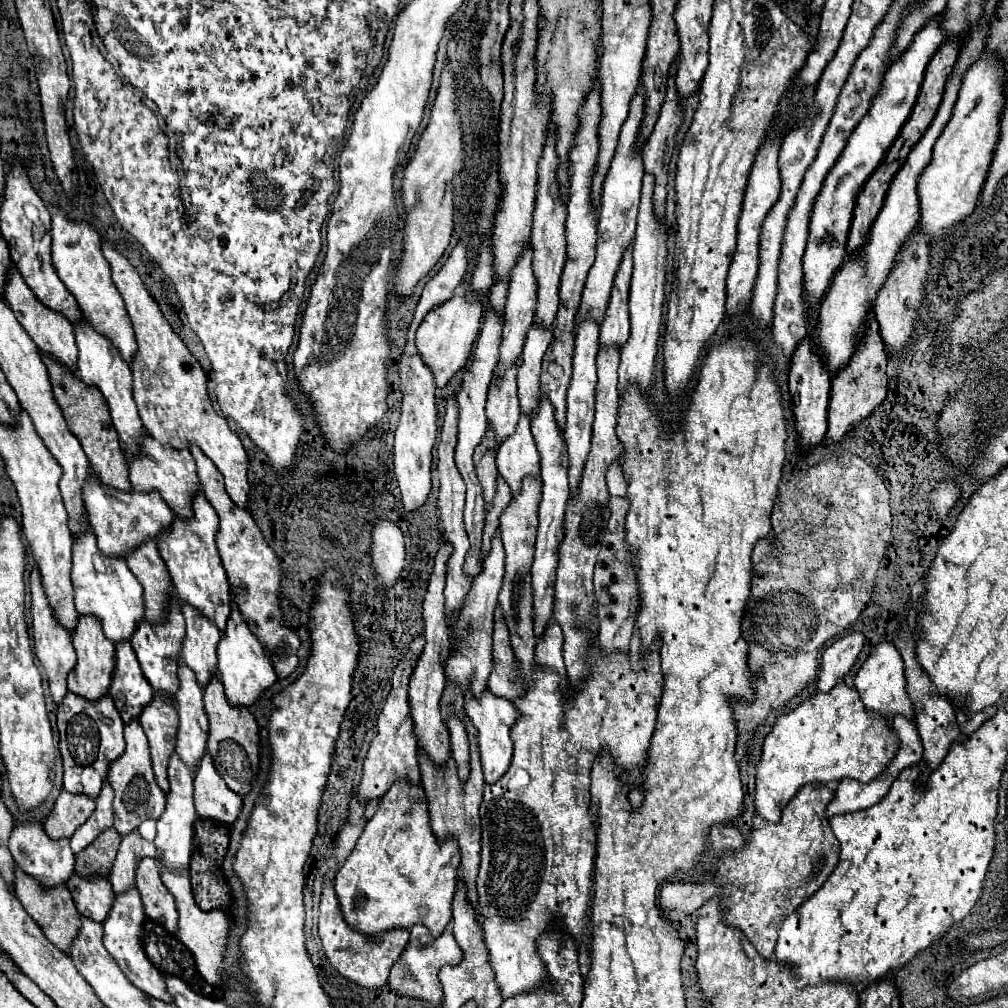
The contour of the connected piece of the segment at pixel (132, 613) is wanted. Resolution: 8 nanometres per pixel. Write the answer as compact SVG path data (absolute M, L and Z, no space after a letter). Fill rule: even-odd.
M88 528L84 538L74 540L72 546L72 584L74 584L74 602L76 602L76 610L80 614L86 616L96 616L102 622L104 634L108 640L112 640L114 644L126 642L132 638L132 634L136 632L138 624L144 620L144 598L142 598L142 586L136 580L136 576L128 570L126 562L122 558L102 558L106 568L104 570L96 570L94 564L94 556L98 556L98 548L96 548L96 536L94 532Z

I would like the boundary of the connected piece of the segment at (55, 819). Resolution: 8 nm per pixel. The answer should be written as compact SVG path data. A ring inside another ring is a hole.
M62 790L44 824L44 830L52 840L70 838L92 816L94 810L94 800L86 800L86 796L70 796Z

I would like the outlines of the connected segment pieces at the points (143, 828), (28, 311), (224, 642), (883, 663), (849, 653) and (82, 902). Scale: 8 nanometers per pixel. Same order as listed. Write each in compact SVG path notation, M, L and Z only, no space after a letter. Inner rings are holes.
M146 820L146 822L142 822L140 828L138 828L138 834L140 834L144 840L152 842L152 840L156 838L156 822L154 822L154 820Z
M16 270L8 276L8 284L4 288L4 300L10 304L16 320L22 324L22 328L26 330L26 334L34 340L34 344L38 346L38 350L42 354L52 356L64 368L68 368L68 370L74 372L76 370L76 360L78 360L78 348L76 348L76 338L74 338L72 324L62 314L52 312L42 302L38 302L38 298L32 296L30 288L26 286L26 282L22 280L22 276Z
M234 600L226 632L218 644L218 676L226 690L228 702L236 708L250 708L276 682L276 672L270 664L270 658L266 656L266 650L242 620Z
M880 642L870 652L870 656L866 658L866 662L862 664L862 668L858 670L858 674L854 678L854 686L860 692L860 698L868 710L874 710L874 712L886 716L888 720L892 720L892 716L896 716L896 714L908 716L910 720L914 718L914 706L912 706L912 700L906 692L904 662L892 642Z
M850 632L846 636L834 640L822 652L822 664L820 664L820 674L818 674L820 692L828 692L846 672L850 672L862 646L864 646L864 634Z
M74 874L68 890L82 916L92 918L94 922L104 922L108 918L116 896L106 878L80 878Z

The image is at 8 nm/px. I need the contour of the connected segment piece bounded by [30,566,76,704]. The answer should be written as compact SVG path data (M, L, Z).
M36 566L30 576L30 586L32 586L32 632L34 632L36 658L40 660L40 664L44 666L44 670L48 674L48 684L50 684L50 694L52 694L54 704L60 704L64 700L64 696L68 694L66 678L68 678L68 672L76 666L76 652L74 652L70 634L66 630L62 630L58 620L54 618L54 612L46 600L46 594L42 592L42 582L40 582Z

